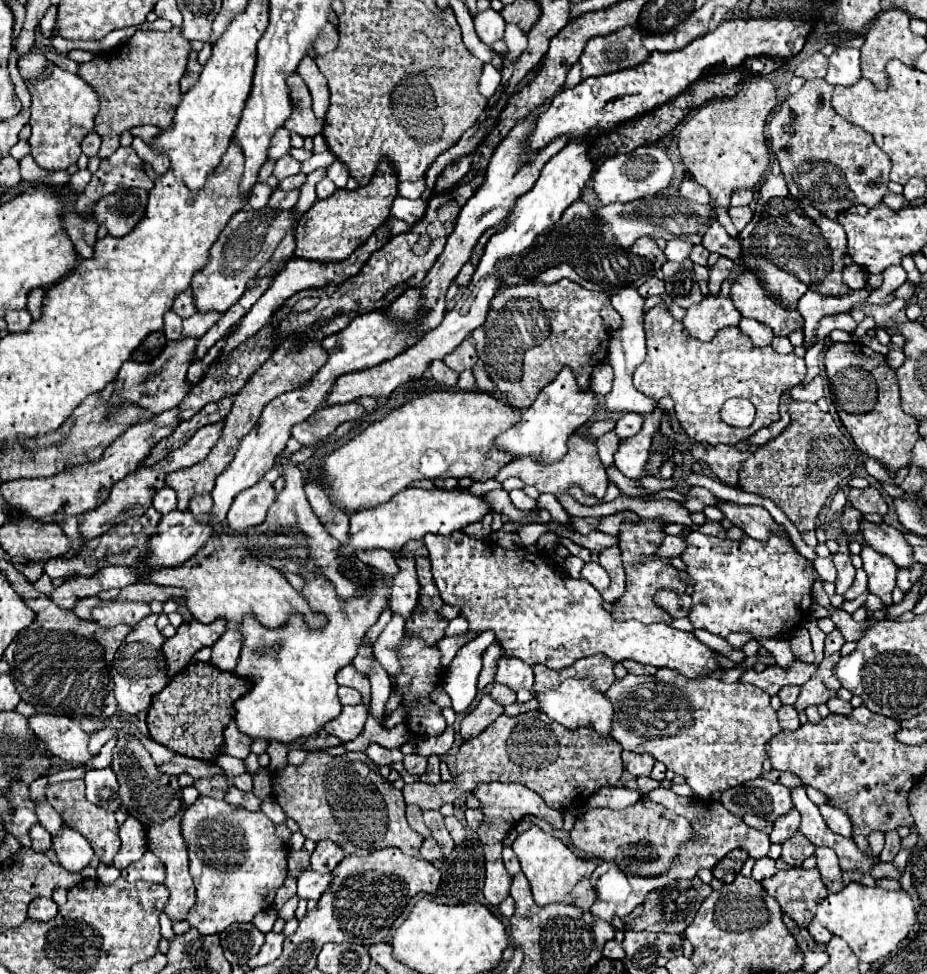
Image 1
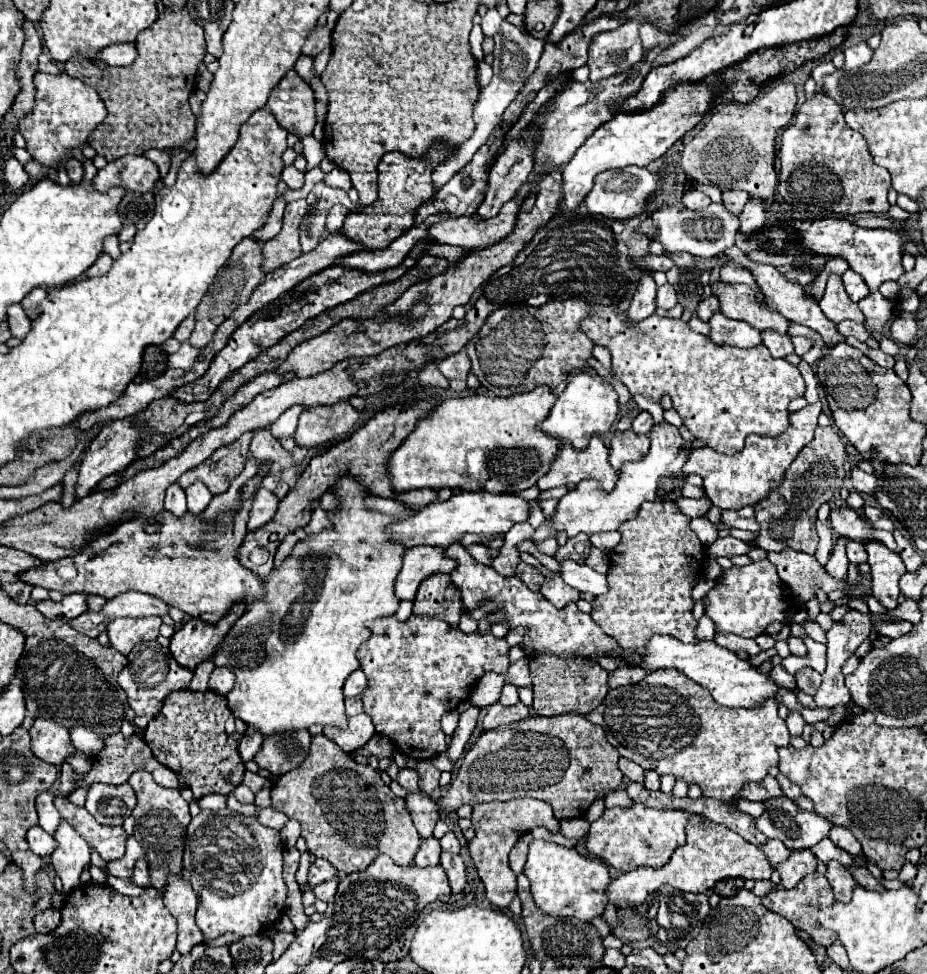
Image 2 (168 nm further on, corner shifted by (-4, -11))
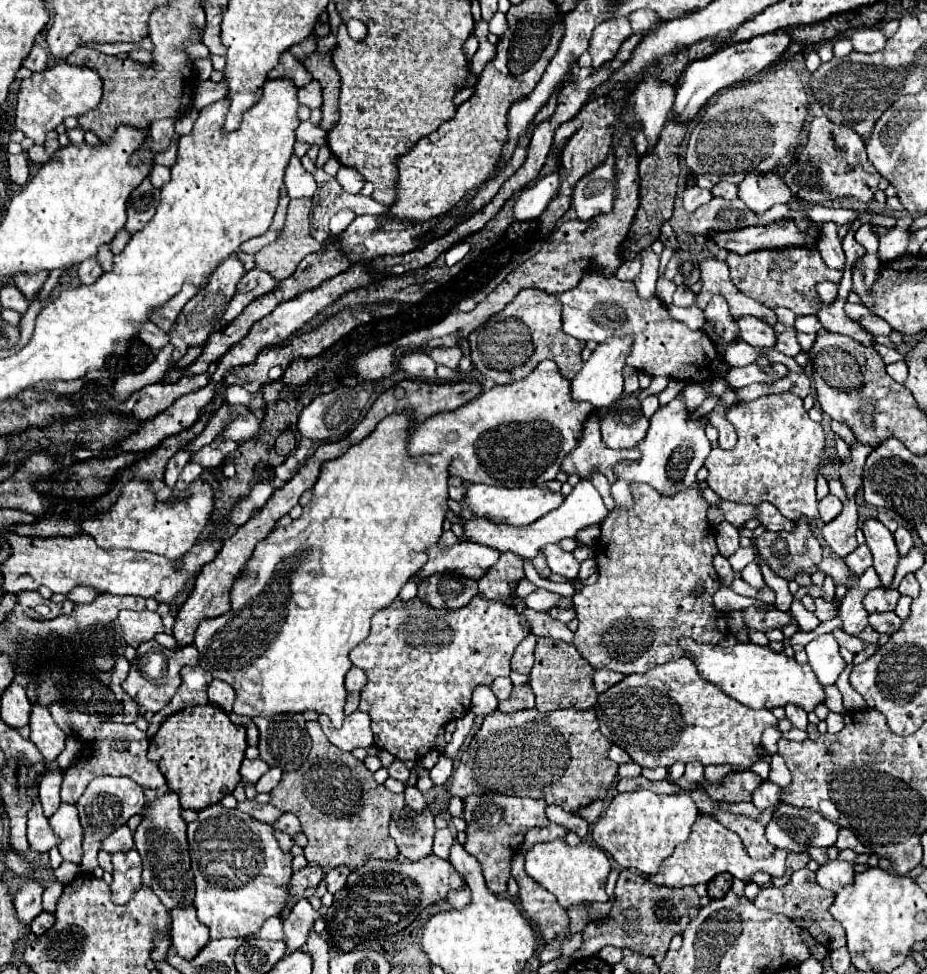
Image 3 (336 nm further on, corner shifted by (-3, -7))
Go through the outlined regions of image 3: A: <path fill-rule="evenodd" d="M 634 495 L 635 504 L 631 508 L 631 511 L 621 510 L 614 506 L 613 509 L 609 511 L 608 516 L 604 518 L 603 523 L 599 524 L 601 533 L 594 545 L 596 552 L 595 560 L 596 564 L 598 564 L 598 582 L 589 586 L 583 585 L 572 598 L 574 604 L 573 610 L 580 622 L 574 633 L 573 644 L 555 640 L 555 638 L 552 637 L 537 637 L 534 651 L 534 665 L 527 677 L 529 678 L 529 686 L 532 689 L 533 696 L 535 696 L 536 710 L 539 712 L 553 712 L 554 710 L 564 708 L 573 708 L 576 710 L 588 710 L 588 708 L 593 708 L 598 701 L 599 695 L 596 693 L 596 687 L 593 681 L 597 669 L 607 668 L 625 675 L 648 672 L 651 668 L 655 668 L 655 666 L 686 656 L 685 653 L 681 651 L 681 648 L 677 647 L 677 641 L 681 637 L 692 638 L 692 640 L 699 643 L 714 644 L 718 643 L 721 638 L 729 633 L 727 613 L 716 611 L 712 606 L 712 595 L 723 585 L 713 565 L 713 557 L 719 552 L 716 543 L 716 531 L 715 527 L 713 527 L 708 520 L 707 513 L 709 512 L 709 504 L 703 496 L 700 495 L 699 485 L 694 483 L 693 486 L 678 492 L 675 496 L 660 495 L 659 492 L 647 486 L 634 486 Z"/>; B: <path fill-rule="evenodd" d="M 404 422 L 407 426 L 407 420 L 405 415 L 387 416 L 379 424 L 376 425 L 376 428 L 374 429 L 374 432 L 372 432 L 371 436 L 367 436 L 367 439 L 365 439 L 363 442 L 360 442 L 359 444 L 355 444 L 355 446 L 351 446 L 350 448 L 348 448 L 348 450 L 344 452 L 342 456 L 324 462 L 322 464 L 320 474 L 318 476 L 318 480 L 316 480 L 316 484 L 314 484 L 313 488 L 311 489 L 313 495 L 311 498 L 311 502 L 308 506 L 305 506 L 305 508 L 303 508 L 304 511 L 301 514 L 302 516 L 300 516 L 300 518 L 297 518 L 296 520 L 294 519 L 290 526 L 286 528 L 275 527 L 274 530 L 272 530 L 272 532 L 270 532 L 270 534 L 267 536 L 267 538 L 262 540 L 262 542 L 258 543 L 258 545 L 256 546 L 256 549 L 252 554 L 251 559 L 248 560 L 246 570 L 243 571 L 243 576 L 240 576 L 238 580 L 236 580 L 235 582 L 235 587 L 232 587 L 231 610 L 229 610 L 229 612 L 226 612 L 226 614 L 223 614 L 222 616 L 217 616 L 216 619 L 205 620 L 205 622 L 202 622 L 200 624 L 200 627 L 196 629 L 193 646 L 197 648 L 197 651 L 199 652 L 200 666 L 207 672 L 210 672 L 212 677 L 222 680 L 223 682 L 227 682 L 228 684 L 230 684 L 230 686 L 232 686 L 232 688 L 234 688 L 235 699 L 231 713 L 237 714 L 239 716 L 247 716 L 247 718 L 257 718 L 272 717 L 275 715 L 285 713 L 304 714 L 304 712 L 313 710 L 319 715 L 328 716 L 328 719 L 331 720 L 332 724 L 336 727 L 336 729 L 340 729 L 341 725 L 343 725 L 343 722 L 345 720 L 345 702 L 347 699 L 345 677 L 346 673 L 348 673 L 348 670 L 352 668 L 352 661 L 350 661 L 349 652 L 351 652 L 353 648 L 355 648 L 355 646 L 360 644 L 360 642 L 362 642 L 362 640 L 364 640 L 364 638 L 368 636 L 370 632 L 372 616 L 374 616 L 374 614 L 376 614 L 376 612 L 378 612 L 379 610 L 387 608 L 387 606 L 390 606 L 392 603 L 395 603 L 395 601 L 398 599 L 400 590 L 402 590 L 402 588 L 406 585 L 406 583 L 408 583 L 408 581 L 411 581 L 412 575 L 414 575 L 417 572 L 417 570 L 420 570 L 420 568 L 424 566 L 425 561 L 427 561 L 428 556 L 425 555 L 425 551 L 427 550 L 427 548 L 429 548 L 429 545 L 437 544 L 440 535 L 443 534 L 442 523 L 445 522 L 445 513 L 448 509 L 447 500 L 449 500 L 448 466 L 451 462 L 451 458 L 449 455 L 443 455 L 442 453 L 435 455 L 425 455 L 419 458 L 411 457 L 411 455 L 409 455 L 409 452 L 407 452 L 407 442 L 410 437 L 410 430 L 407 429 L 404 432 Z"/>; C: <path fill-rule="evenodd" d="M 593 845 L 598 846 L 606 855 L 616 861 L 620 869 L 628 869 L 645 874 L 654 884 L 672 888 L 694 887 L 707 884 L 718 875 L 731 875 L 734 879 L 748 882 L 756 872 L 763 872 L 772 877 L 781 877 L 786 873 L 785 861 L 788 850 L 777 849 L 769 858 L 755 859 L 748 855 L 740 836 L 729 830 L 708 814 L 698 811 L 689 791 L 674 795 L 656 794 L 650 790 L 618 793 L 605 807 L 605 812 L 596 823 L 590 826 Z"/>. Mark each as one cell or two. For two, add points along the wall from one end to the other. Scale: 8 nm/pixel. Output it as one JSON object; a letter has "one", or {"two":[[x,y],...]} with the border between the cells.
{"A":{"two":[[573,644],[579,653],[596,669]]},"B":"one","C":{"two":[[699,813],[691,826],[689,836],[671,852],[653,874],[646,876]]}}

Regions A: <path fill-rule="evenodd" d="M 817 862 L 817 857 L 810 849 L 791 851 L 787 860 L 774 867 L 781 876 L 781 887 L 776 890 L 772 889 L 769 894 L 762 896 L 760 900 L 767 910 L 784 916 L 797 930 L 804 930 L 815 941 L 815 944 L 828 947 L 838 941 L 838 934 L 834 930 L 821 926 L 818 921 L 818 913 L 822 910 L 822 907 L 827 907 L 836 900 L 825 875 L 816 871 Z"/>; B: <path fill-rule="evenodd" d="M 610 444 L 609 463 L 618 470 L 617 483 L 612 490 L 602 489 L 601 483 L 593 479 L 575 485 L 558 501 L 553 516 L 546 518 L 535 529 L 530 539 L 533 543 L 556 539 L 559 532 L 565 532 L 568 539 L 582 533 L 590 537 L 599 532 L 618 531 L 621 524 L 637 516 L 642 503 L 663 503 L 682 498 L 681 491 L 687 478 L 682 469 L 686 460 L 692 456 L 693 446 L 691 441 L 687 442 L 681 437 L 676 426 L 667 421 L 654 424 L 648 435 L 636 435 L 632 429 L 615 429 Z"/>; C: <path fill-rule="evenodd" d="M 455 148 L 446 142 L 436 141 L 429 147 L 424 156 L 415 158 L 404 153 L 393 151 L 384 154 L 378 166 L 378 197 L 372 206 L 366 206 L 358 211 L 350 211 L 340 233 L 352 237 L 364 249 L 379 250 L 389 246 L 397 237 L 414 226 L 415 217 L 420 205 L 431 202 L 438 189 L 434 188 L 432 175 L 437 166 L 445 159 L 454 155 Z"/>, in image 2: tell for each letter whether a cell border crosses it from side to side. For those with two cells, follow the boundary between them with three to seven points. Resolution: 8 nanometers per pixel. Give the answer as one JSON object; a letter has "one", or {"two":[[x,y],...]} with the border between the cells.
{"A":{"two":[[815,871],[805,875],[792,887],[781,887]]},"B":{"two":[[648,435],[649,446],[644,455],[630,462],[625,462],[618,471]]},"C":"one"}

